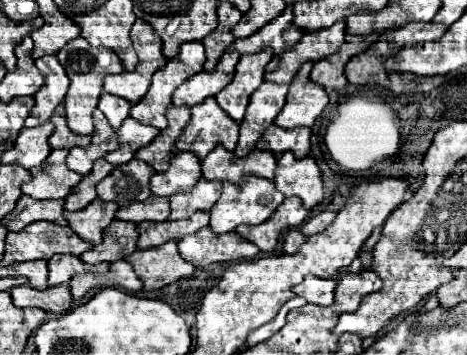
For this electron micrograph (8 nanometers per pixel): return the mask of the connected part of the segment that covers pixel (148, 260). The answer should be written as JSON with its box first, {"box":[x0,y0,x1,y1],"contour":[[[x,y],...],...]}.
{"box":[127,241,193,291],"contour":[[[177,241],[165,243],[161,247],[151,247],[135,251],[127,257],[137,277],[143,281],[145,291],[155,291],[165,285],[171,285],[193,273],[193,265],[181,259],[177,251]]]}

